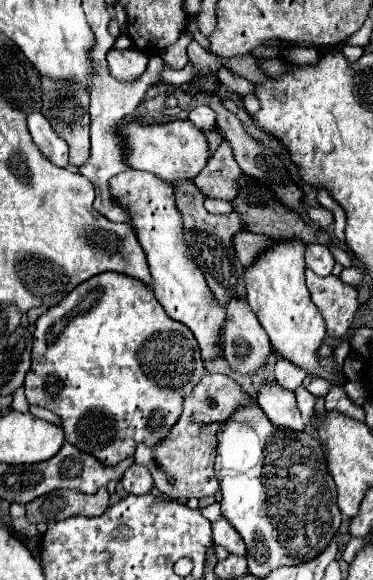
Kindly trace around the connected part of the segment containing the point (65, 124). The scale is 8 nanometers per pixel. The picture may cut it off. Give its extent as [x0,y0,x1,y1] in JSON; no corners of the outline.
[42,77,90,165]

